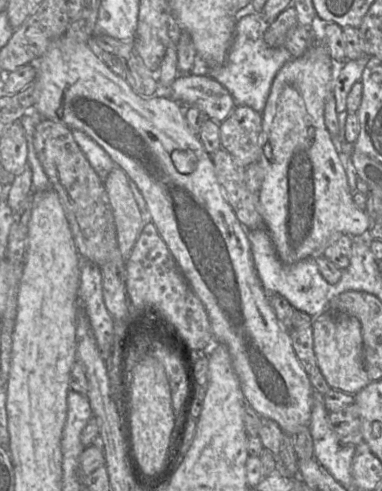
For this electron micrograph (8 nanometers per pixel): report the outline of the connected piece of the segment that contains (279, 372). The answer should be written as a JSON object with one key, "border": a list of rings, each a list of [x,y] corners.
{"border":[[[65,34],[54,41],[39,60],[35,63],[29,64],[35,64],[37,68],[37,78],[36,81],[32,83],[35,84],[36,88],[36,103],[34,104],[33,109],[35,109],[43,119],[64,124],[70,129],[77,129],[87,134],[108,153],[114,163],[138,186],[146,201],[152,222],[173,255],[182,274],[206,309],[214,341],[223,343],[228,347],[232,366],[239,379],[246,403],[251,405],[261,418],[268,418],[275,421],[285,434],[291,435],[297,428],[309,426],[312,410],[312,393],[314,390],[309,380],[309,375],[301,366],[294,352],[290,331],[287,330],[277,319],[274,309],[270,304],[269,294],[263,288],[257,275],[254,267],[250,241],[247,236],[248,230],[245,229],[237,219],[232,207],[228,203],[222,187],[217,181],[211,155],[205,150],[198,134],[195,134],[190,129],[185,116],[180,111],[179,102],[168,96],[143,98],[137,95],[124,78],[114,74],[108,66],[94,54],[87,43],[77,42],[75,39],[67,37]]]}

